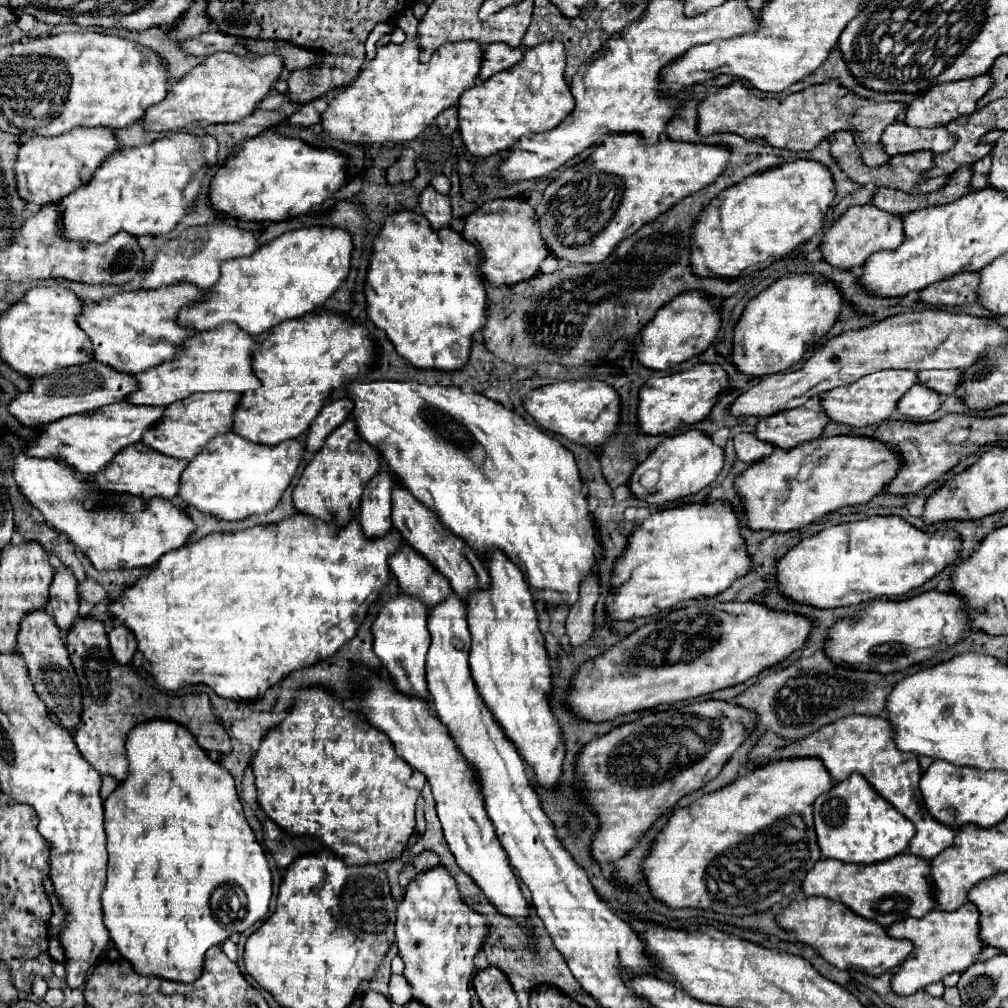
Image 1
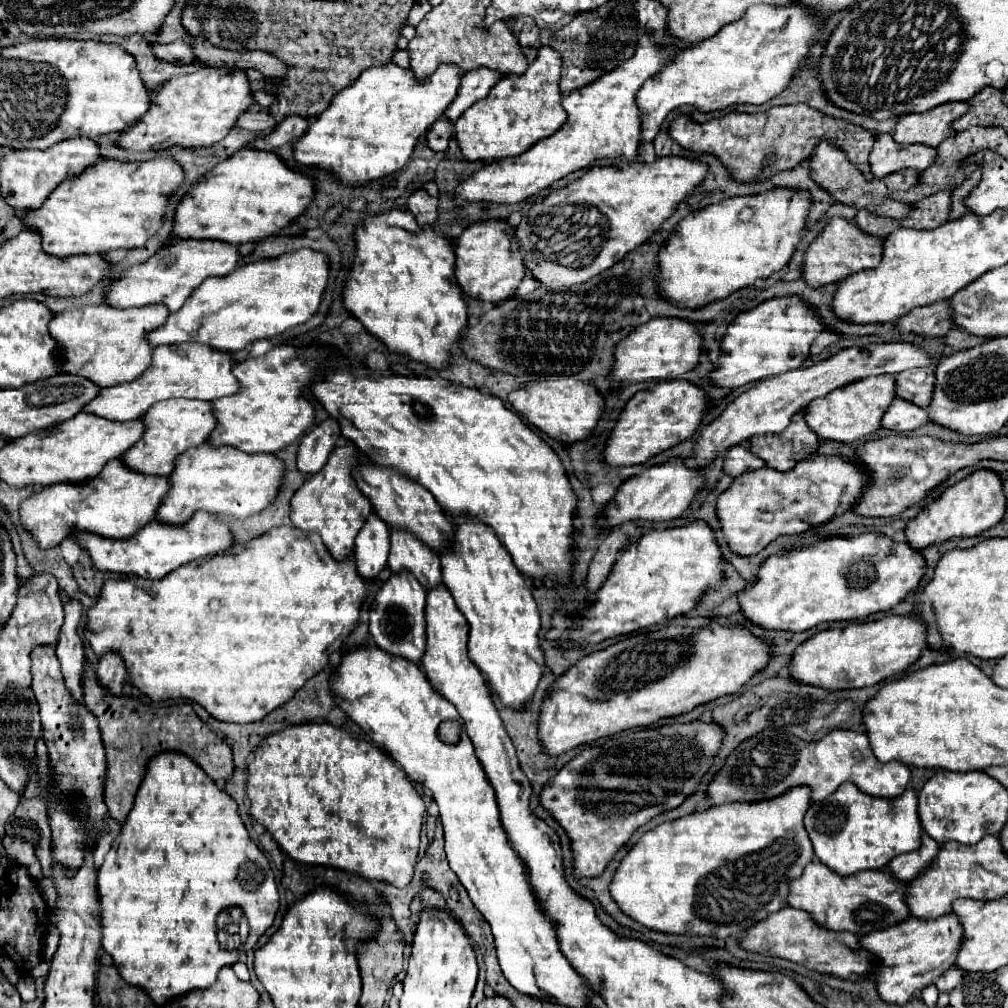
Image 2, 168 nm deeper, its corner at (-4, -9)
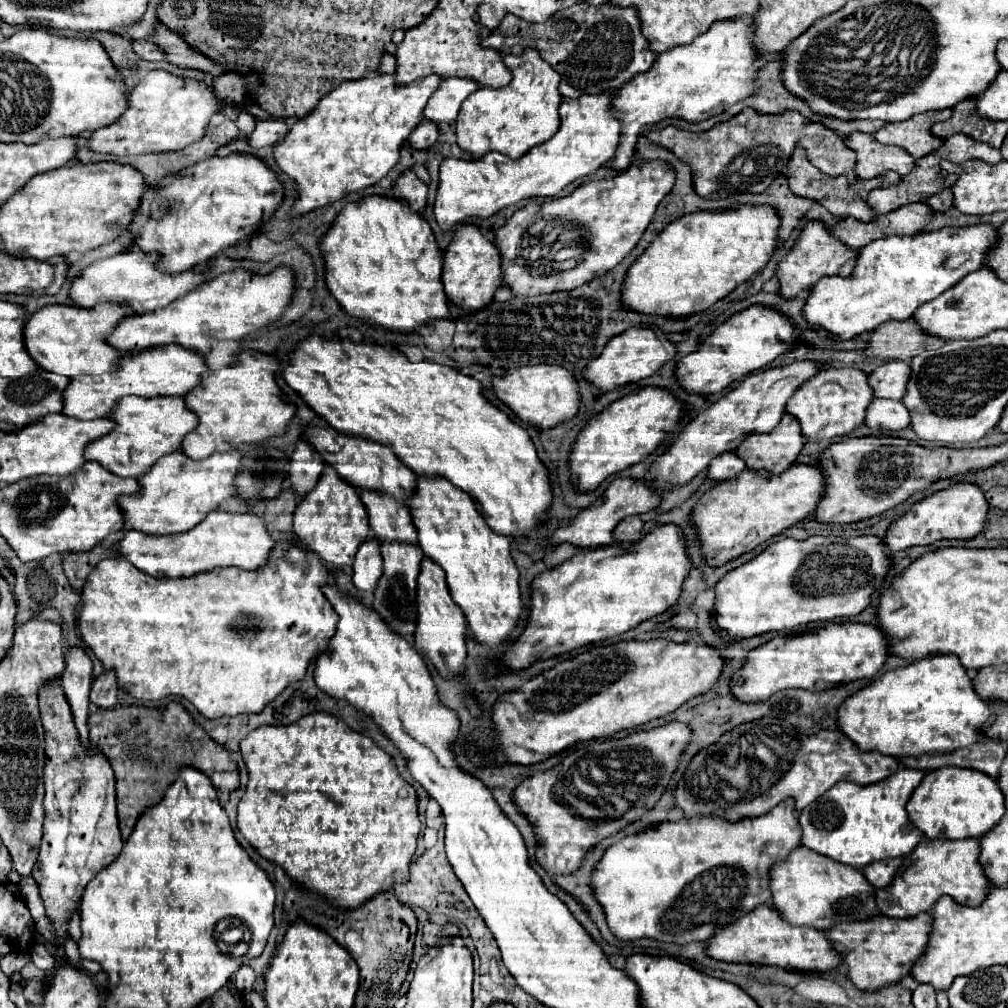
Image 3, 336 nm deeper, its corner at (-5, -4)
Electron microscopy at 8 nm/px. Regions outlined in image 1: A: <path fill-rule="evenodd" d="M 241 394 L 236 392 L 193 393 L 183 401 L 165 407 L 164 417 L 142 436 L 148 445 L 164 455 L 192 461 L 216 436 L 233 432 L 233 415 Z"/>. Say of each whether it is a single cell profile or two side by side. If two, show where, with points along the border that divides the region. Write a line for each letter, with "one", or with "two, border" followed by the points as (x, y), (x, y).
A: one

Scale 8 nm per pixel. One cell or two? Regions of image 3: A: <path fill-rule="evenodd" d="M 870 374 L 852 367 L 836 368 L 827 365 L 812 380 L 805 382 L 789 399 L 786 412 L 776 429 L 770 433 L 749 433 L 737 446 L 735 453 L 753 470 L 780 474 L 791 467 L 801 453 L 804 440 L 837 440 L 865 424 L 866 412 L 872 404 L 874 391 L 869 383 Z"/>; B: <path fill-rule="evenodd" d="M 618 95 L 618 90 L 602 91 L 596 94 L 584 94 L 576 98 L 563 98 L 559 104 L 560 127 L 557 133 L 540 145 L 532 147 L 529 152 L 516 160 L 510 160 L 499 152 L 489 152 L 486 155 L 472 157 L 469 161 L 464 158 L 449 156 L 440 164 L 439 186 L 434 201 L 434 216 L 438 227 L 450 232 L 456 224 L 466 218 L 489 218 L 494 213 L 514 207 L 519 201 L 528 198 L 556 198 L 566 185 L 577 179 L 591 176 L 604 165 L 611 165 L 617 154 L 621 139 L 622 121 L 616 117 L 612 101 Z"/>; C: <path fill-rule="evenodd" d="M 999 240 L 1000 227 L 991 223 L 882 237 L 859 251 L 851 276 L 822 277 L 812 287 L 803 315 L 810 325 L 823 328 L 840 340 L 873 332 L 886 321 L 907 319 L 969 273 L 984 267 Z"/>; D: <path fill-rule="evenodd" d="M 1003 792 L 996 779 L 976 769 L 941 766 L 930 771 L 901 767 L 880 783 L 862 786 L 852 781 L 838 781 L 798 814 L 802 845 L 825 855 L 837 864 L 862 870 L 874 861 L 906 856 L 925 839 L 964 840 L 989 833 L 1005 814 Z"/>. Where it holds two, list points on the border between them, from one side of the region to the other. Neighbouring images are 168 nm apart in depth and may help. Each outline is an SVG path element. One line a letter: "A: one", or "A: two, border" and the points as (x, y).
A: two, border (785, 412), (790, 413), (796, 419), (799, 423), (801, 434), (805, 438)
B: one
C: one
D: two, border (925, 771), (905, 806), (908, 819), (923, 837)

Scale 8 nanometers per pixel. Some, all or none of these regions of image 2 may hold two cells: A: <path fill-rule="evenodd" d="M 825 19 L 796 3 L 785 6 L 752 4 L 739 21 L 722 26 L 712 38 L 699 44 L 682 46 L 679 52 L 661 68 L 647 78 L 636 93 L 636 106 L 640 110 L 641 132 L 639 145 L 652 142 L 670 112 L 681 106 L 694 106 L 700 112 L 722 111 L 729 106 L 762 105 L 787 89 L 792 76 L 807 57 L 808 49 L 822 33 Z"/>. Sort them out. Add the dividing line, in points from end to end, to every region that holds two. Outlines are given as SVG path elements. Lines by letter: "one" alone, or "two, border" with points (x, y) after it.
A: one

